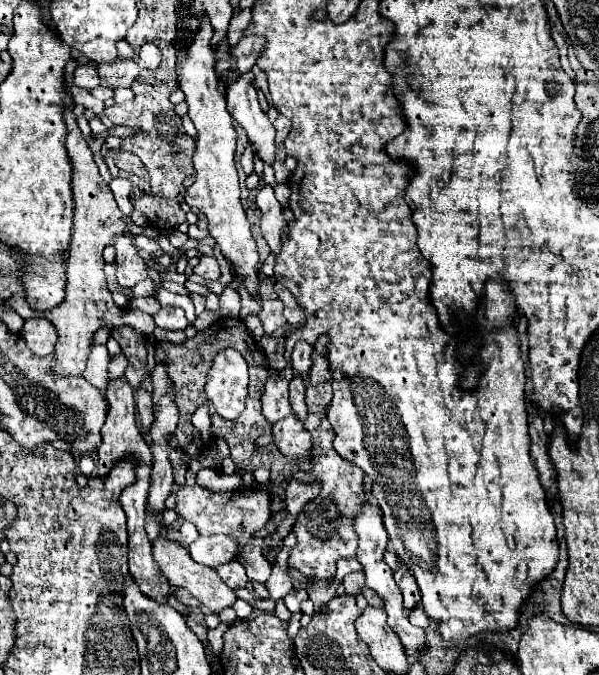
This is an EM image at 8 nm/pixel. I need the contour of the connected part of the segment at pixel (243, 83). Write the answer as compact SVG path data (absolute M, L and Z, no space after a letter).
M229 71L227 77L227 109L233 115L233 119L243 125L247 131L247 137L259 157L267 163L273 163L275 159L275 127L269 121L269 117L263 113L259 99L257 99L257 87L255 87L255 75L249 71L245 75Z

